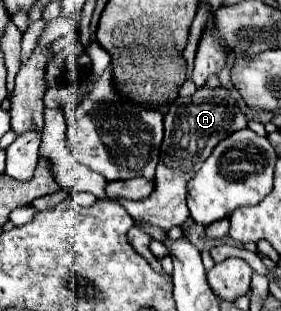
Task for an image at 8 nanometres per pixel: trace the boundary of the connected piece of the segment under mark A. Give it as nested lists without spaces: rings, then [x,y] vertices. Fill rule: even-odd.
[[[200,88],[188,98],[176,98],[170,112],[164,118],[164,142],[160,148],[160,162],[156,168],[156,190],[144,200],[118,200],[134,220],[144,220],[162,230],[172,226],[182,226],[190,212],[186,206],[186,182],[200,170],[202,162],[208,158],[212,148],[224,140],[228,134],[246,128],[246,116],[238,110],[232,92],[224,88]]]

